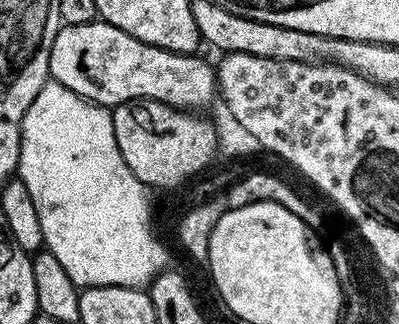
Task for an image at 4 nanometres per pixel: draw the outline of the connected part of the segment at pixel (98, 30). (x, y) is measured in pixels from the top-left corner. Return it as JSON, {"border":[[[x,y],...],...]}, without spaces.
{"border":[[[97,18],[89,24],[61,27],[54,46],[50,46],[48,75],[66,90],[74,90],[74,94],[94,104],[115,106],[127,100],[150,98],[185,110],[211,109],[218,96],[216,69],[198,57],[147,44]]]}

